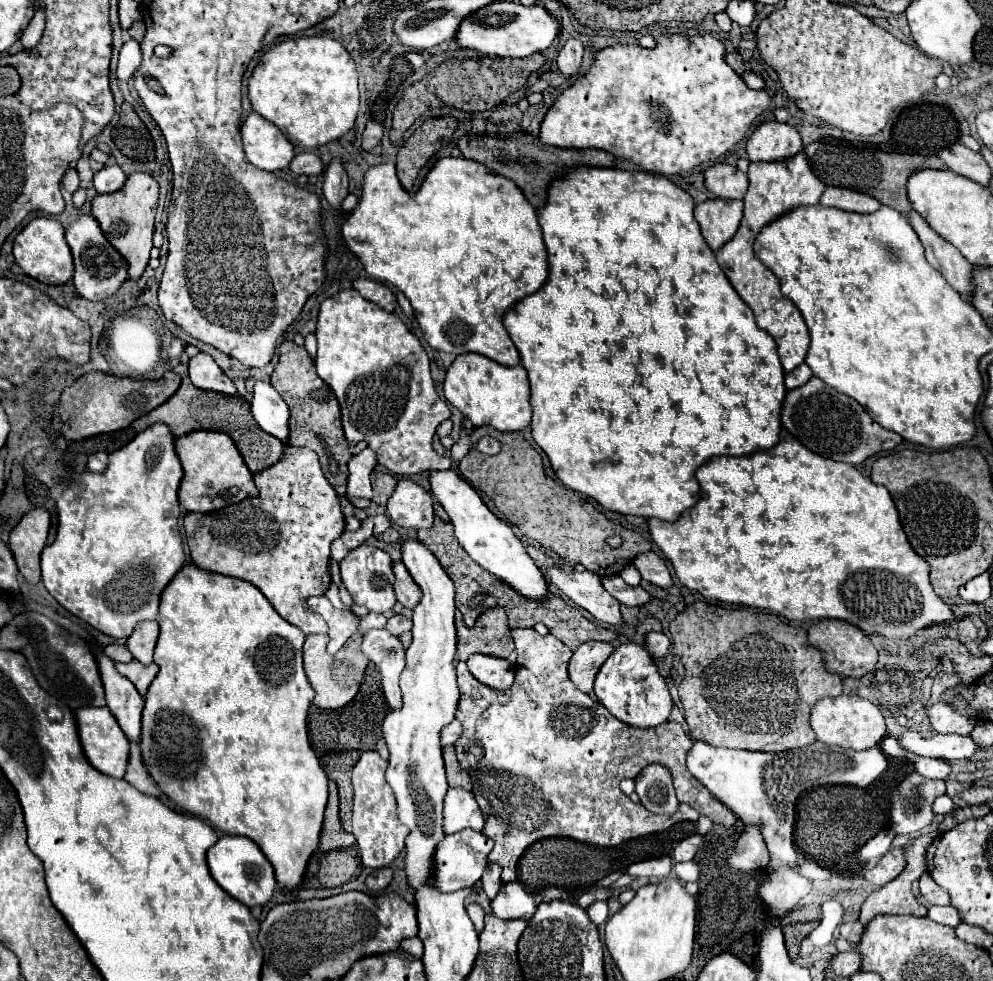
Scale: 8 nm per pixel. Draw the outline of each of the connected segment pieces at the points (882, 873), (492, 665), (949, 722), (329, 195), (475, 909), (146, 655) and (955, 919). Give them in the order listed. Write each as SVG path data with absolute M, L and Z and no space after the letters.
M891 848L877 864L867 872L867 880L875 886L885 886L887 882L895 880L905 868L905 852L903 848Z
M473 654L467 660L467 666L469 666L471 674L479 682L483 682L483 684L487 684L487 686L491 686L495 690L507 690L507 688L511 688L513 678L515 678L513 664L509 660L503 660L503 658Z
M951 700L947 702L939 702L933 704L929 708L929 718L931 718L931 726L939 732L939 734L961 734L961 736L969 736L971 730L975 728L975 720L955 712Z
M333 158L325 168L325 182L323 182L323 196L335 208L341 206L343 198L349 194L349 176L343 168L341 158Z
M469 904L469 906L467 906L467 912L469 912L469 918L471 918L473 924L475 924L475 930L481 932L481 930L483 930L483 916L485 916L483 908L481 908L479 904Z
M139 622L133 630L133 634L127 638L125 646L141 664L151 664L157 636L159 636L159 624L157 622Z
M951 905L931 906L928 910L927 916L937 923L949 925L953 928L962 922L957 910Z

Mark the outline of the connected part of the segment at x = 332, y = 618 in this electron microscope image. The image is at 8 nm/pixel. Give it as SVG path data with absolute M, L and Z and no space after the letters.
M317 596L317 598L309 598L307 600L309 606L319 612L327 626L329 626L329 644L327 644L327 652L335 654L355 632L357 632L357 616L351 612L343 612L331 606L331 602L327 600L327 596Z

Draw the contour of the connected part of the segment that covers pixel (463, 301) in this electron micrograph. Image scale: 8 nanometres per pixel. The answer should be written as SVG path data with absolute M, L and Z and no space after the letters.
M439 158L437 164L427 174L427 178L423 180L417 194L411 196L409 192L403 190L403 186L397 180L395 162L383 162L383 164L373 166L365 174L361 200L359 200L357 208L349 214L347 222L343 224L343 238L349 246L349 250L363 262L369 276L373 276L379 282L391 284L393 288L401 290L409 298L409 302L415 310L415 318L419 320L419 326L425 334L425 340L433 348L443 350L443 352L451 352L451 354L457 354L457 356L465 354L465 352L477 352L477 354L483 354L483 356L487 356L487 358L491 358L499 364L505 364L505 366L517 366L519 364L519 352L517 352L513 340L509 338L509 334L503 326L503 314L513 304L517 304L519 300L523 300L529 294L535 294L541 288L541 284L549 276L549 262L547 262L547 248L545 248L545 242L543 242L543 232L541 232L539 220L537 220L537 210L531 206L529 200L525 200L523 192L519 192L519 186L515 182L511 182L511 180L491 172L483 164L477 164L477 162L467 160L467 158Z

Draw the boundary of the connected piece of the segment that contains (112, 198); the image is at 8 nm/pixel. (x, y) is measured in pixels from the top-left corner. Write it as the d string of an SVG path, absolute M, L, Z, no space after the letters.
M133 172L119 192L97 194L93 198L91 214L101 224L101 230L109 238L109 242L121 252L121 256L129 262L129 278L137 280L149 262L149 252L153 248L153 230L155 230L155 212L159 200L159 182L145 172Z

